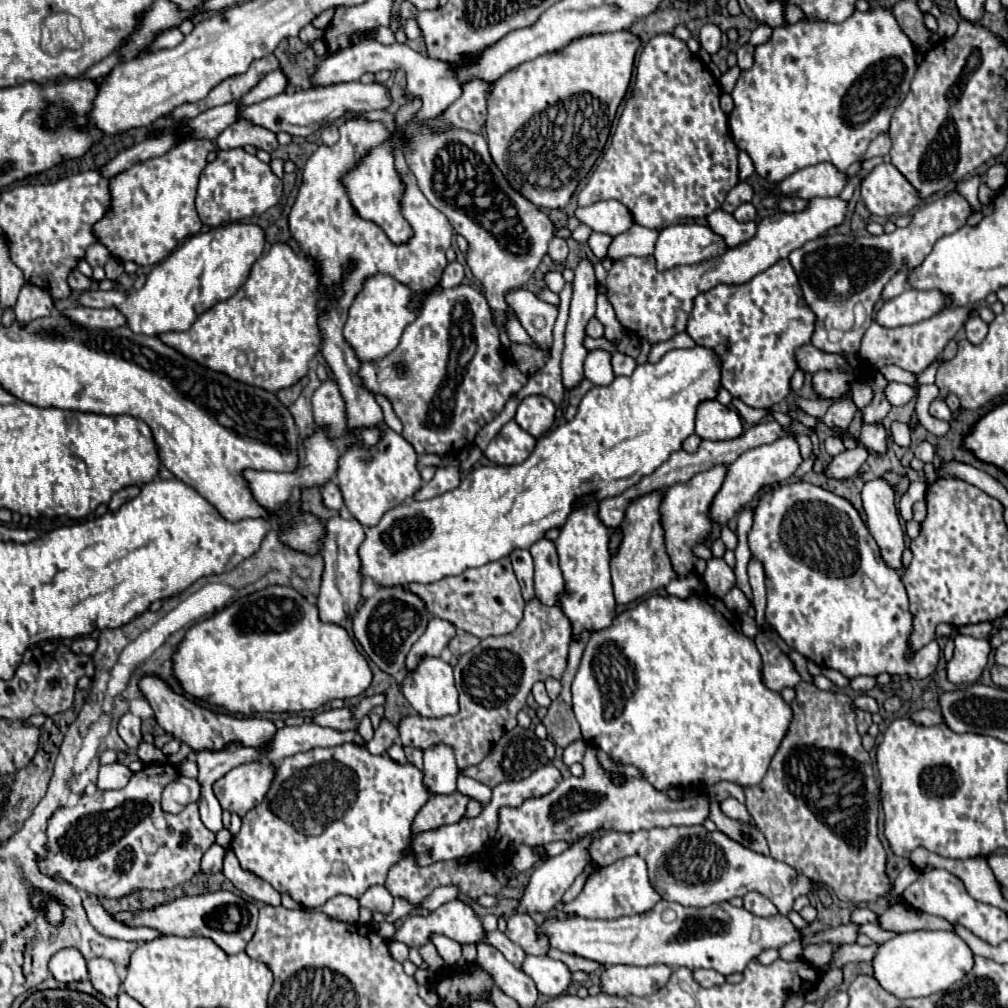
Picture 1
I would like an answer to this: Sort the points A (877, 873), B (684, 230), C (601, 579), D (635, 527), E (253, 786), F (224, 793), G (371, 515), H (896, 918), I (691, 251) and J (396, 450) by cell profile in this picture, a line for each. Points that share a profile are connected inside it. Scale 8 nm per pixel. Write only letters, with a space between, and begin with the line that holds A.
A
B I
C
D
E F
G J
H

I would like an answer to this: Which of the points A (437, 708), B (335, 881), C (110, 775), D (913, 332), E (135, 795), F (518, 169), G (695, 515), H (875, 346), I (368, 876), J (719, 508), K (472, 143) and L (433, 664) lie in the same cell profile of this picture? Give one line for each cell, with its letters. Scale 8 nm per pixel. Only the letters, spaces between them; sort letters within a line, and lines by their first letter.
A L
B I
C
D H
E
F
G
J
K

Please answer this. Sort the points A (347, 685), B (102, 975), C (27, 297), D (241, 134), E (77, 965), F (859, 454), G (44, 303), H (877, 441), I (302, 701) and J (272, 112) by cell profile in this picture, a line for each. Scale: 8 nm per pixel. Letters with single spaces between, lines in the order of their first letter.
A I
B
C G
D
E
F
H
J

